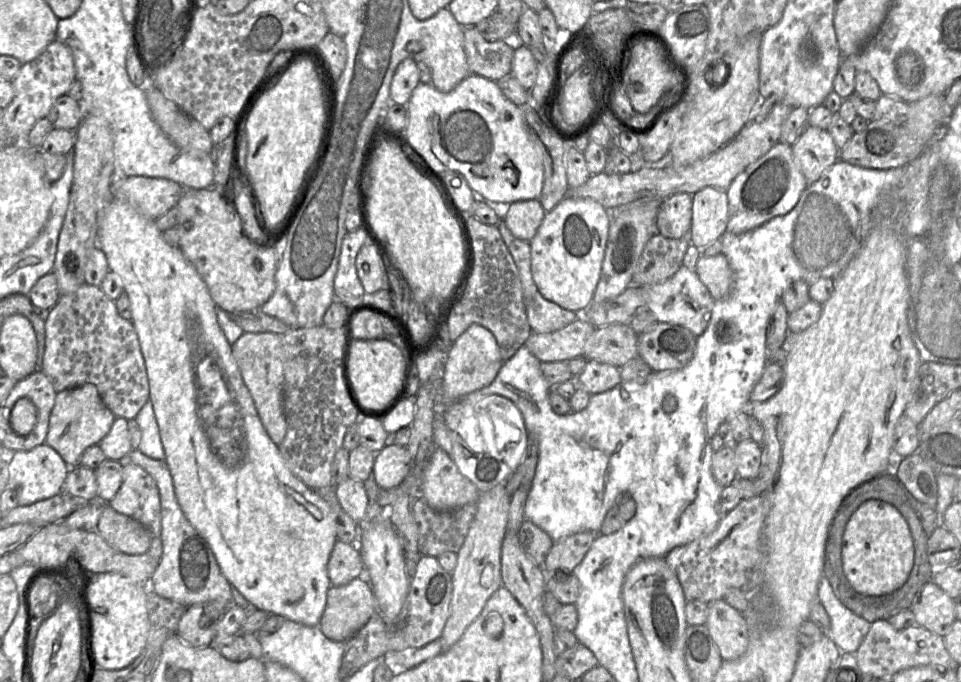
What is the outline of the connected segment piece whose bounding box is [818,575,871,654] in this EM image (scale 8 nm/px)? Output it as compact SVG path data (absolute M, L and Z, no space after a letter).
M823 575L818 584L818 602L823 605L830 618L830 628L824 633L830 636L841 652L855 654L871 623L846 608Z

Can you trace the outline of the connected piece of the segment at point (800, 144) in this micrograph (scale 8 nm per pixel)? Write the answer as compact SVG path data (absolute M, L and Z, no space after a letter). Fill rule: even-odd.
M808 126L792 145L794 160L810 185L839 160L840 149L828 130Z

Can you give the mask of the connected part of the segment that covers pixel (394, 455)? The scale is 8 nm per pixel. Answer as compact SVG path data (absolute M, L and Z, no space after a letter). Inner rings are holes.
M388 442L375 454L372 473L383 489L399 485L411 472L412 458L407 446Z

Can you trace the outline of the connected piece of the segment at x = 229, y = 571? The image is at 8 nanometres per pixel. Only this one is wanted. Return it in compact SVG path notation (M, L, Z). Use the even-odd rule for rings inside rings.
M112 199L106 206L98 213L97 218L98 223L98 230L97 230L97 245L98 247L103 251L103 253L106 256L107 263L109 270L111 272L114 272L118 274L122 280L124 293L127 294L129 301L130 301L130 308L132 313L132 320L133 326L135 328L135 331L138 336L141 352L144 358L148 382L149 382L149 393L150 397L149 399L152 402L156 421L159 427L160 432L160 438L163 444L163 448L165 451L165 462L167 466L169 467L173 484L174 484L174 491L177 498L177 501L186 516L187 520L192 524L192 526L198 530L202 536L207 540L209 543L215 558L217 560L217 563L224 574L224 576L227 578L229 583L233 586L235 586L240 593L257 609L264 610L270 614L279 614L283 616L284 618L288 620L292 620L298 623L301 623L303 625L307 626L318 626L319 621L321 619L321 616L323 614L325 605L326 605L326 598L327 598L327 591L330 587L330 580L328 577L328 570L327 570L327 564L329 560L330 553L333 549L333 546L338 539L336 536L337 532L337 515L335 511L331 508L331 506L313 489L308 487L301 479L299 479L296 475L294 475L290 469L285 464L285 461L279 451L278 446L272 441L272 439L269 437L268 433L266 432L259 415L257 413L253 398L245 385L241 372L239 370L239 367L235 361L235 358L232 354L232 345L229 344L227 341L221 327L219 326L218 319L217 319L217 309L215 302L213 301L209 290L201 278L201 276L198 274L195 267L185 258L182 251L179 247L172 247L169 244L165 242L163 239L162 232L157 228L155 220L149 219L143 215L141 215L138 211L136 211L126 200L116 200Z

